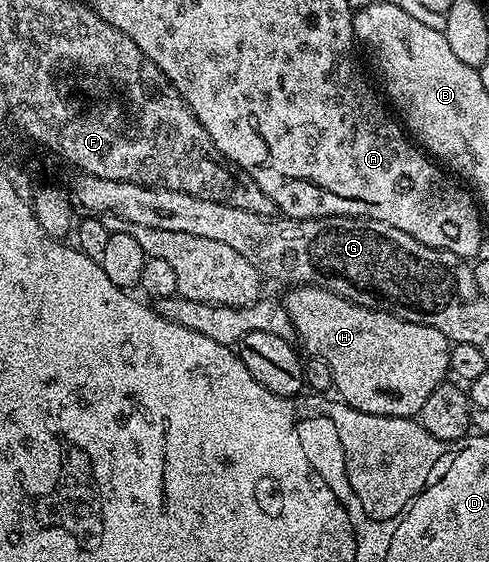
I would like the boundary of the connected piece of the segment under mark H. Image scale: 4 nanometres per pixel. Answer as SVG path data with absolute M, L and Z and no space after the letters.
M306 284L288 289L287 298L285 297L285 305L289 316L292 318L292 326L297 335L297 342L300 347L310 357L320 358L329 366L332 372L332 384L334 393L338 395L347 405L352 406L354 410L360 410L366 414L376 414L377 416L389 416L390 418L409 418L414 419L421 412L421 404L425 404L425 400L429 400L429 395L433 393L433 388L437 388L442 382L448 381L449 375L449 352L453 343L449 341L441 332L437 332L437 328L426 326L425 324L413 324L409 320L399 318L396 314L389 313L388 310L374 310L373 308L365 308L353 304L349 300L345 300L341 296L337 296L333 292L329 292L324 286L308 286Z

